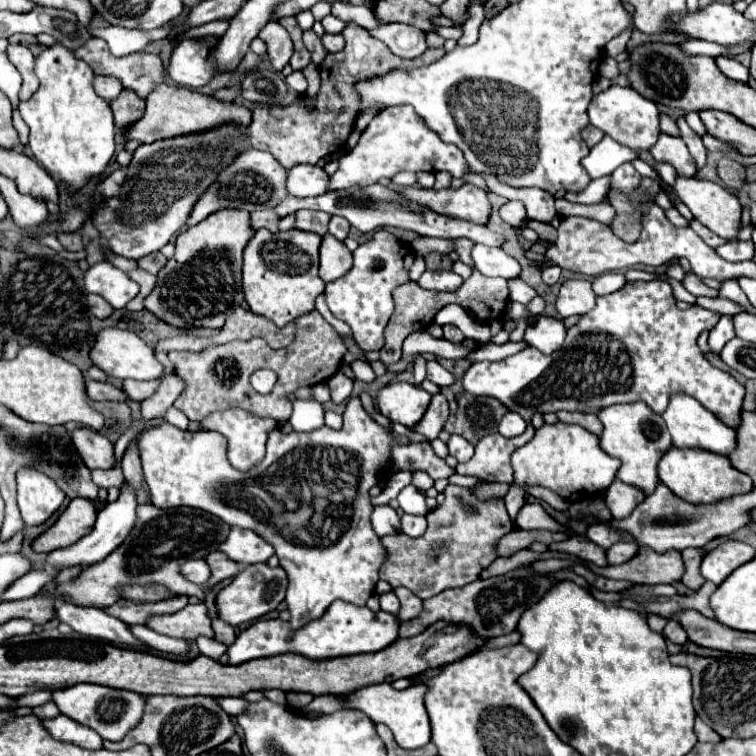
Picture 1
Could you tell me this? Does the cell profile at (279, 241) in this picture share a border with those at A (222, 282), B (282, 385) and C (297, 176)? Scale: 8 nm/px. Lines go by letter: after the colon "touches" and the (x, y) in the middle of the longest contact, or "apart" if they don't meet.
A: touches (242, 264)
B: touches (303, 314)
C: apart

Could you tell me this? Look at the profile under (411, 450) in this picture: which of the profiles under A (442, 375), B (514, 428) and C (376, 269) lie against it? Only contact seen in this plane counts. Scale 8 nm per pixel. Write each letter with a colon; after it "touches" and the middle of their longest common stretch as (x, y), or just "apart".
A: apart
B: apart
C: apart

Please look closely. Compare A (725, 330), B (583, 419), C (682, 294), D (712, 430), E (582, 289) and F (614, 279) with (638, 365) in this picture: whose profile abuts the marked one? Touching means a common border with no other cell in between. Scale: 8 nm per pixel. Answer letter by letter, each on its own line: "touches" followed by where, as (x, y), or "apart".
A: touches (716, 324)
B: touches (576, 411)
C: touches (671, 288)
D: touches (701, 404)
E: touches (592, 308)
F: touches (612, 292)

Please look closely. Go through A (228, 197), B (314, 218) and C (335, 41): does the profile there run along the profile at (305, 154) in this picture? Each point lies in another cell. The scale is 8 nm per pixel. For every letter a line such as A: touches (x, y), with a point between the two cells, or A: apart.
A: touches (271, 154)
B: apart
C: touches (342, 48)

